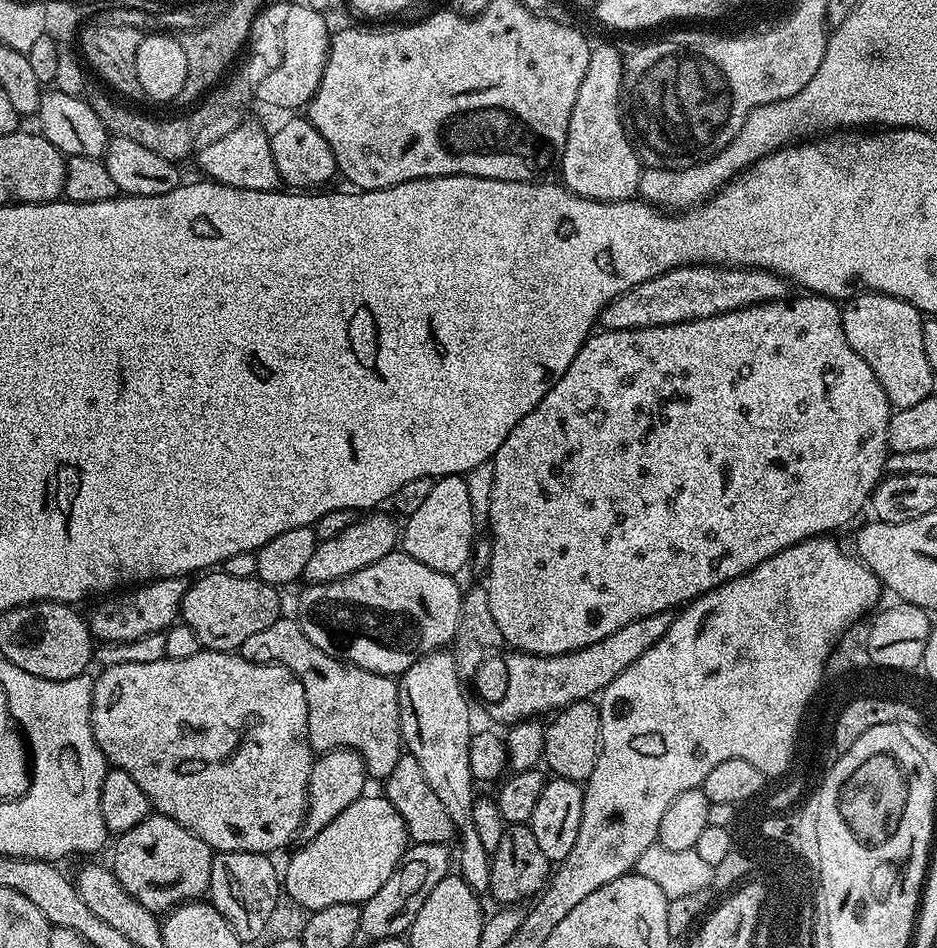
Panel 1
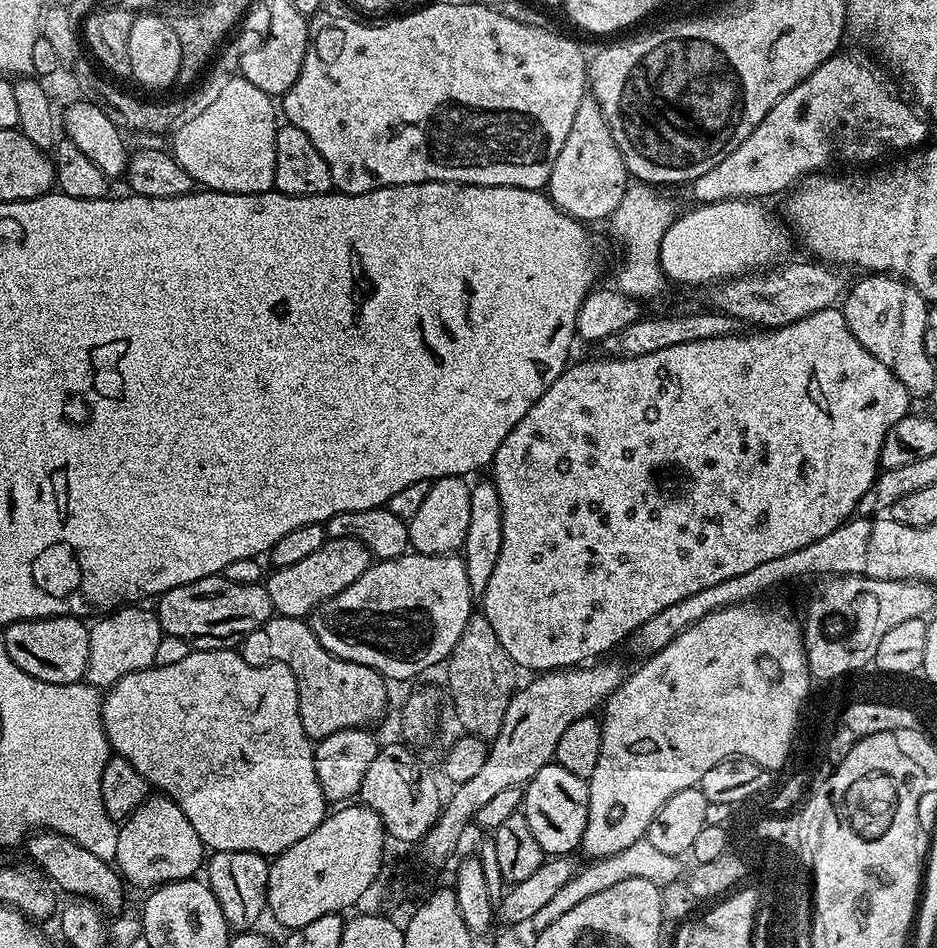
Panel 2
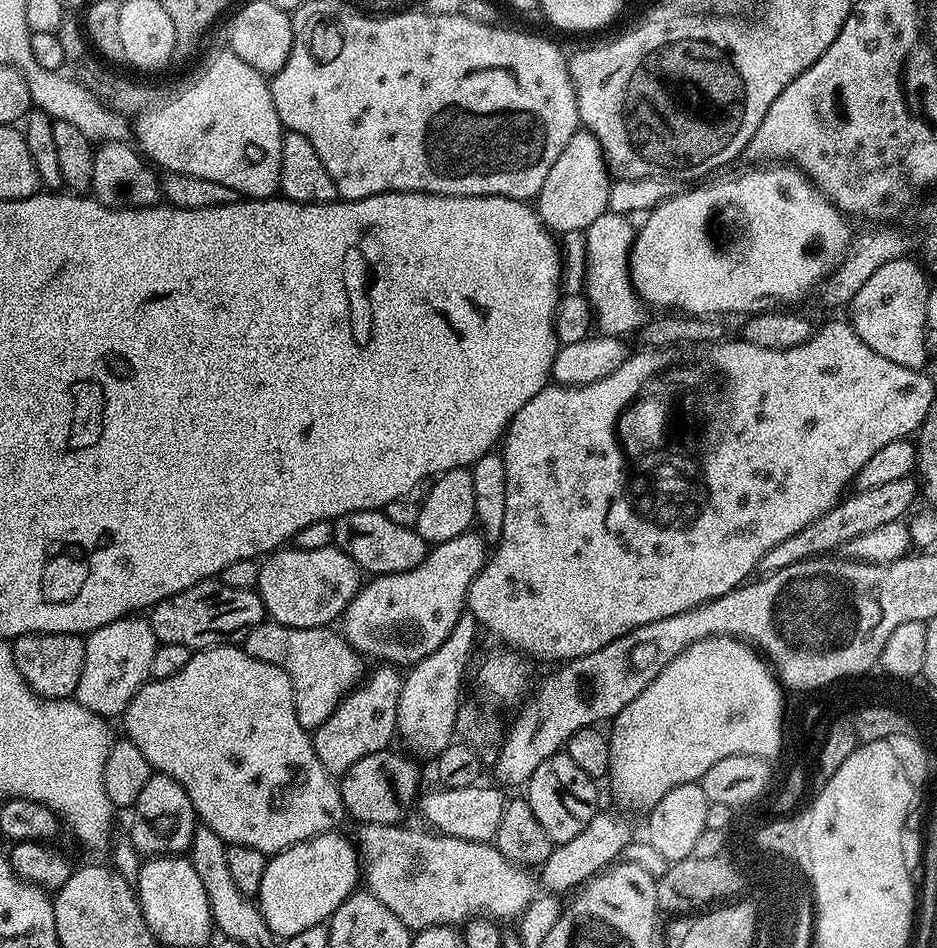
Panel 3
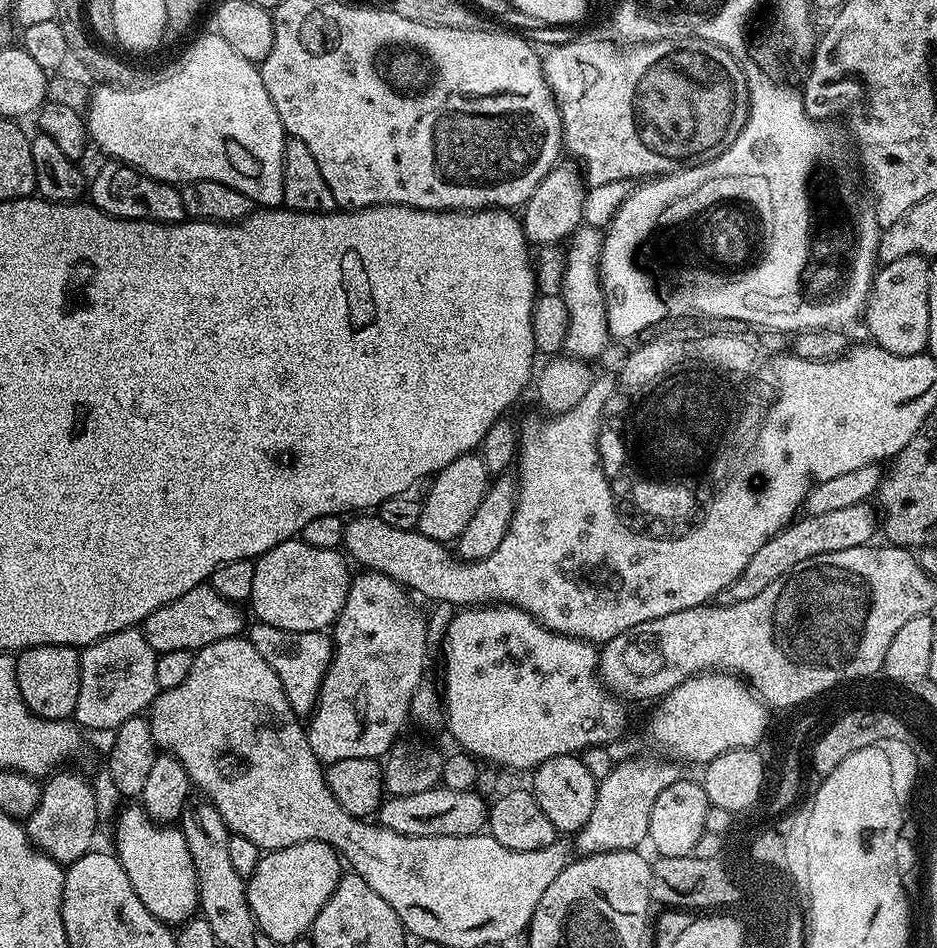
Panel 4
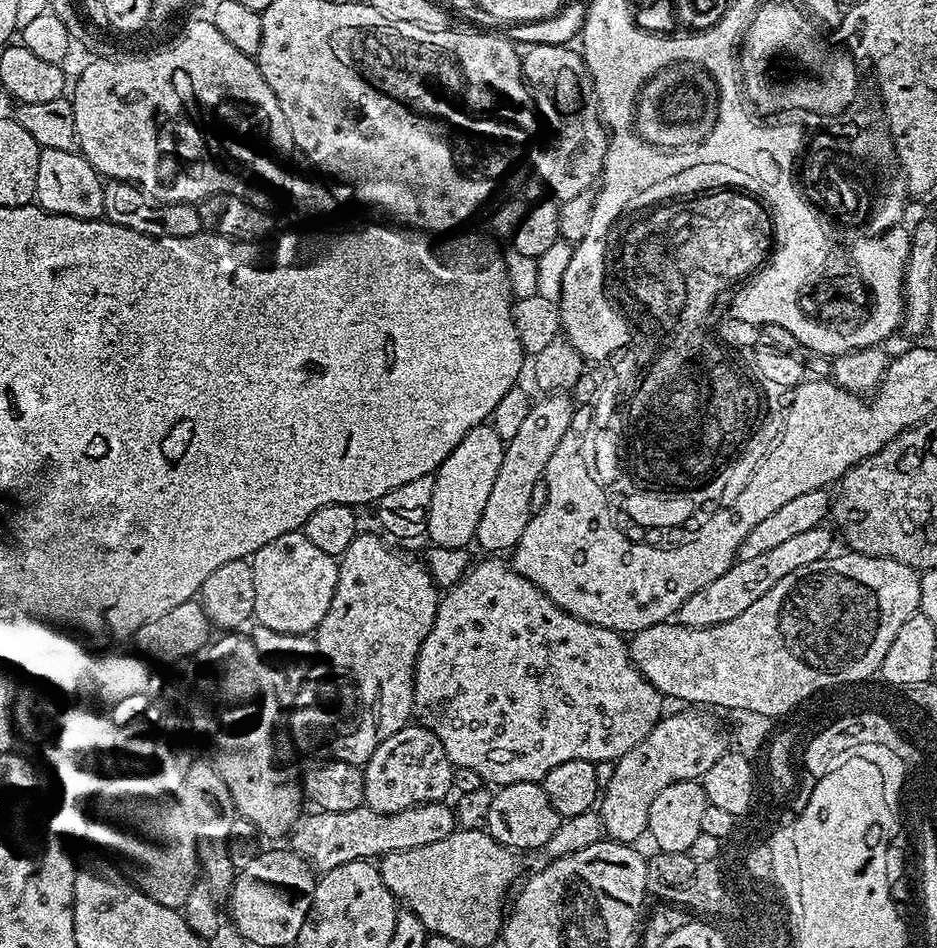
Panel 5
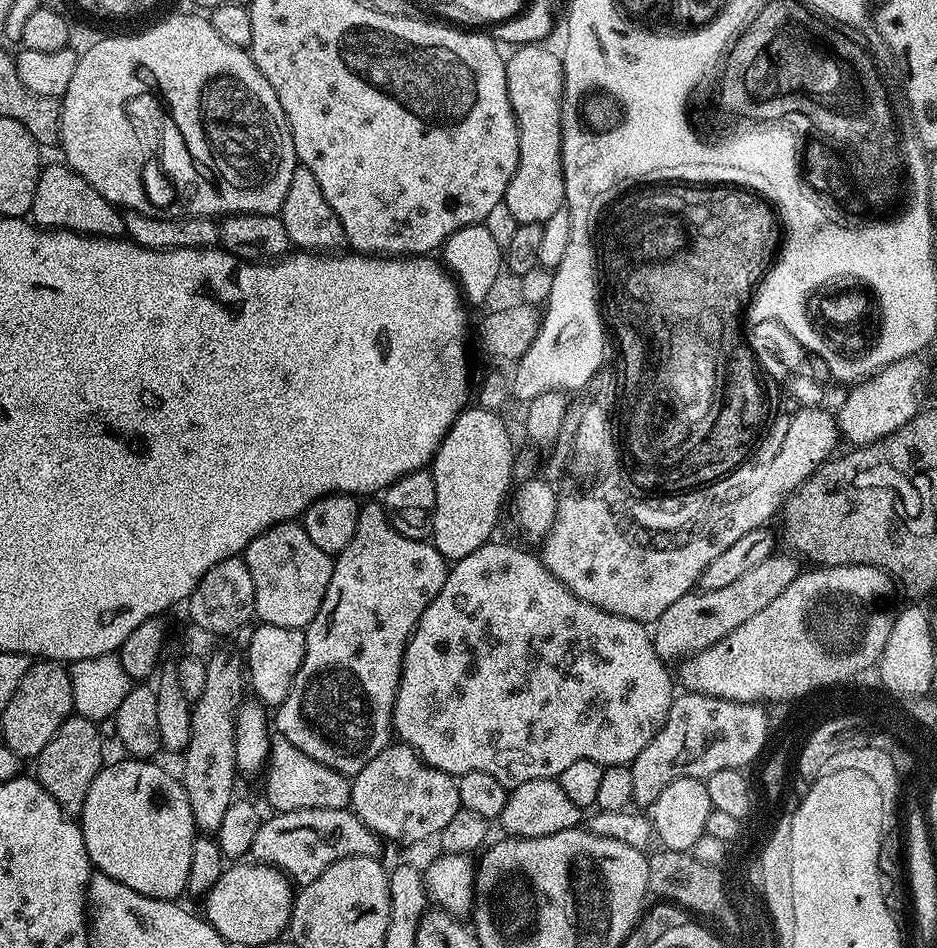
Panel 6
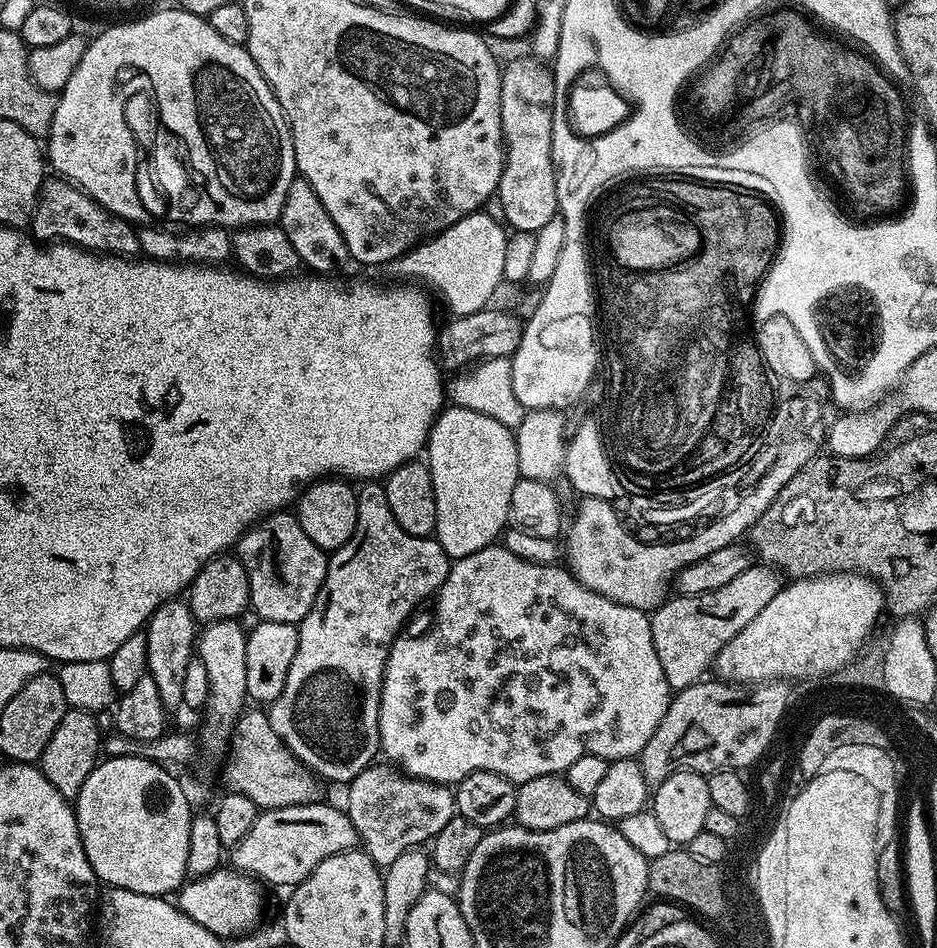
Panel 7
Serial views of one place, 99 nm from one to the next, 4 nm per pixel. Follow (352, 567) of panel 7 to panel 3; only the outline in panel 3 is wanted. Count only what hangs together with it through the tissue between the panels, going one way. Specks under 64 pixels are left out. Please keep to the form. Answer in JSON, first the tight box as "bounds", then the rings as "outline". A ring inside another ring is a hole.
{"bounds":[312,666,404,777],"outline":[[[376,666],[373,672],[371,669],[367,679],[357,684],[345,696],[342,703],[334,710],[334,714],[330,714],[330,718],[326,718],[326,722],[322,722],[322,726],[315,729],[312,745],[318,754],[318,762],[322,762],[322,766],[327,772],[331,772],[333,777],[343,776],[346,769],[354,766],[354,762],[358,762],[358,758],[366,758],[366,754],[383,752],[391,745],[388,743],[397,735],[396,715],[398,714],[399,692],[402,690],[403,682],[404,676],[399,667]]]}

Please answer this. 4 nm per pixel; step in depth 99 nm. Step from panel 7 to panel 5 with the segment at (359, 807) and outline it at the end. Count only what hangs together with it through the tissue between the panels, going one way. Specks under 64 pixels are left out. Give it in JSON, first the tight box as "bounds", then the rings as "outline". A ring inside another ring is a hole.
{"bounds":[363,722,454,814],"outline":[[[409,722],[405,728],[398,730],[398,734],[390,734],[390,738],[386,738],[386,742],[382,742],[382,746],[378,746],[378,750],[374,750],[374,754],[370,754],[368,763],[363,765],[364,770],[364,804],[367,807],[378,810],[382,814],[394,814],[401,812],[404,808],[413,808],[414,806],[422,806],[423,804],[438,804],[447,801],[449,798],[448,791],[453,791],[452,774],[454,765],[452,759],[446,754],[446,746],[442,746],[442,742],[438,742],[438,734],[434,734],[431,728],[425,728],[419,722]]]}

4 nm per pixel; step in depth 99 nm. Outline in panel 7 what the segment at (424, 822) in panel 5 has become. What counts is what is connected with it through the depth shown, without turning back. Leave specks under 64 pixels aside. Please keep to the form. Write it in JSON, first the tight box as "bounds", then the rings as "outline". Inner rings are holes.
{"bounds":[231,803,358,886],"outline":[[[324,803],[263,809],[254,818],[254,826],[250,826],[246,838],[231,845],[231,867],[265,885],[295,886],[315,870],[318,862],[326,862],[326,858],[339,852],[353,851],[358,844],[354,822],[350,822],[343,807],[335,808],[332,804]]]}

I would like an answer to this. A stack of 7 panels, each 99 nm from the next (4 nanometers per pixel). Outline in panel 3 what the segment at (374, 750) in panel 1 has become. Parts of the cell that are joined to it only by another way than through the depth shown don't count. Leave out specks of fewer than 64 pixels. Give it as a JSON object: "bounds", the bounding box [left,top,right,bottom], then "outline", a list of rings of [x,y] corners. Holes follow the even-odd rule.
{"bounds":[242,622,366,730],"outline":[[[265,622],[254,626],[254,630],[250,630],[250,634],[244,639],[242,645],[244,651],[249,652],[254,658],[258,658],[262,662],[270,662],[274,666],[286,670],[286,674],[290,678],[290,686],[294,690],[294,706],[298,714],[298,722],[302,722],[302,726],[309,730],[320,728],[322,722],[326,722],[326,718],[330,718],[330,714],[334,714],[334,710],[342,703],[345,696],[366,676],[366,668],[364,672],[365,661],[360,653],[346,643],[339,631],[331,632],[332,630],[328,626],[295,628],[285,624]]]}

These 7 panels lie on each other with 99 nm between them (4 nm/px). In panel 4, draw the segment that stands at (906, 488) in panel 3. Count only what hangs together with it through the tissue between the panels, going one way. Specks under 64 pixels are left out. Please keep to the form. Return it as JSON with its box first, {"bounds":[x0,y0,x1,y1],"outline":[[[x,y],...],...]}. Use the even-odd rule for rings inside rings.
{"bounds":[730,502,878,602],"outline":[[[865,502],[858,506],[846,506],[839,510],[830,510],[827,514],[805,515],[797,518],[770,542],[758,549],[758,554],[750,558],[746,570],[738,574],[738,578],[730,589],[731,599],[735,602],[746,602],[746,598],[754,598],[754,594],[762,594],[770,582],[782,578],[798,562],[806,562],[806,558],[818,558],[818,554],[834,554],[834,550],[854,550],[854,546],[872,544],[872,535],[878,532],[878,512],[871,503]]]}

